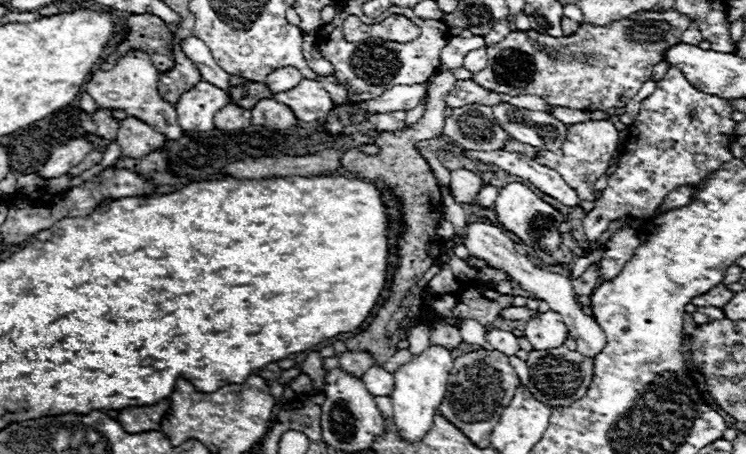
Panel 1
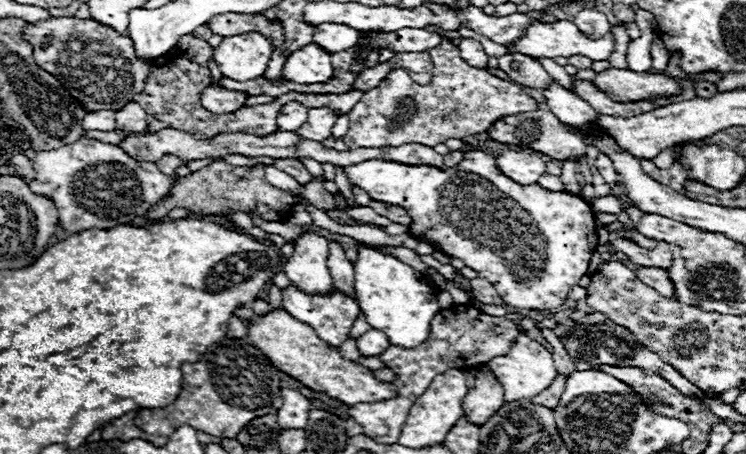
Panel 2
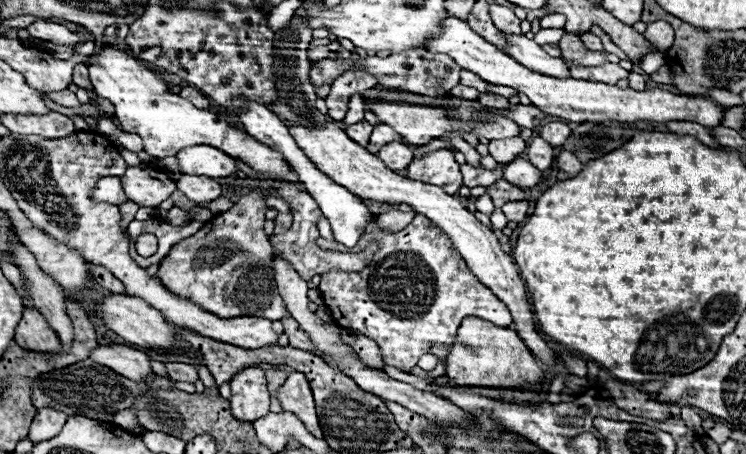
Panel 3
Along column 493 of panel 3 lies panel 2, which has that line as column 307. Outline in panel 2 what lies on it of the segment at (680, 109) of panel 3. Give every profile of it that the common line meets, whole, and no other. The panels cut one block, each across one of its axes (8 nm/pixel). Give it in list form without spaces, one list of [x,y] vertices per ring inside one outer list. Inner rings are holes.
[[[314,42],[292,52],[282,68],[282,76],[298,84],[326,82],[328,78],[332,78],[332,72],[334,68],[330,64],[330,52]]]

